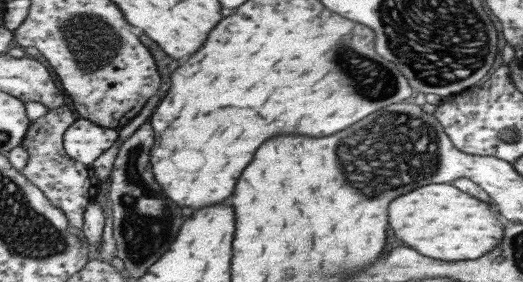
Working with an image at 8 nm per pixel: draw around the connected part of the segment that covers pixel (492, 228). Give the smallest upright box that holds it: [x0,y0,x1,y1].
[389,184,503,260]

